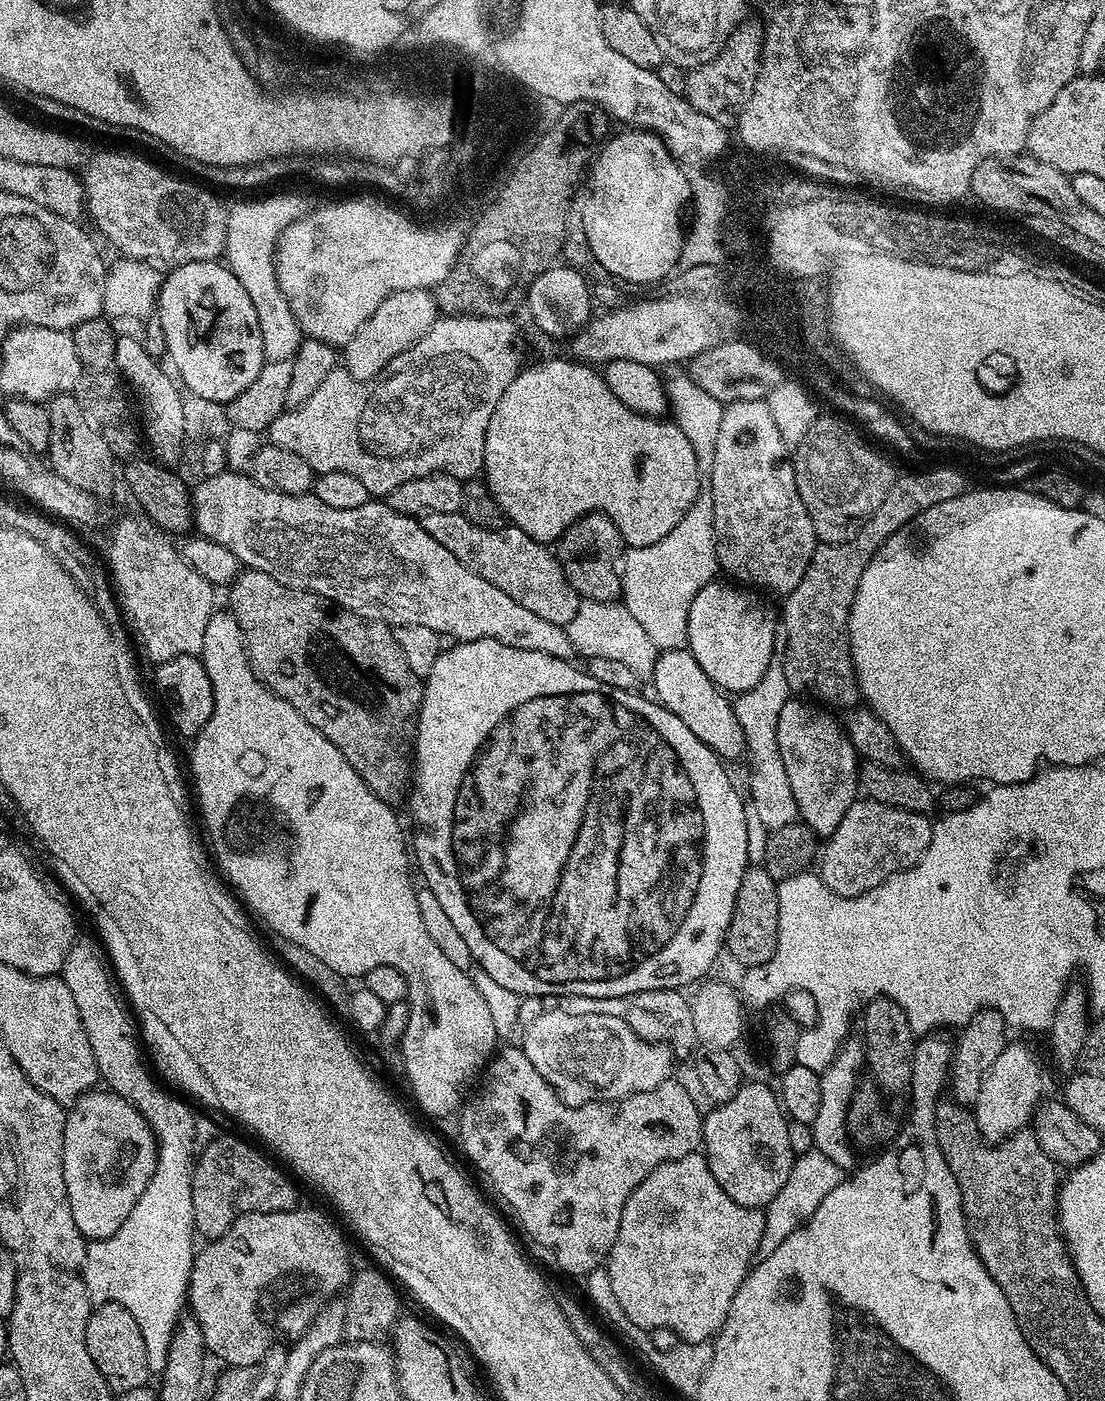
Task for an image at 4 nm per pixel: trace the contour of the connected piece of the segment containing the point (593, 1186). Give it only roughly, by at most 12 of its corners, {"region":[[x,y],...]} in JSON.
{"region":[[501,1047],[459,1113],[469,1162],[562,1271],[701,1147],[676,1078],[571,1108]]}

